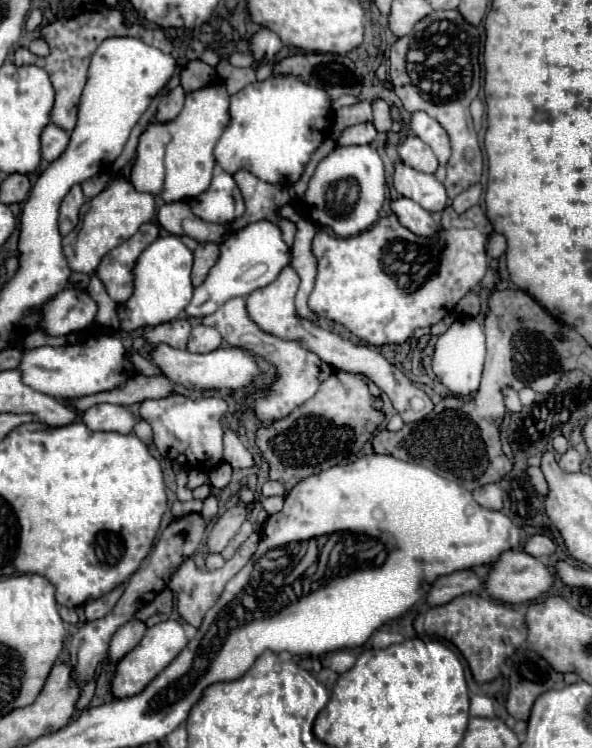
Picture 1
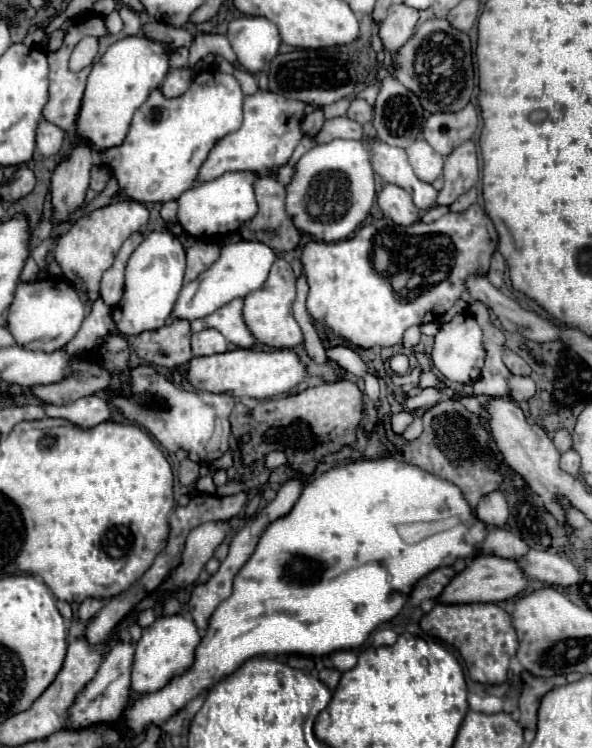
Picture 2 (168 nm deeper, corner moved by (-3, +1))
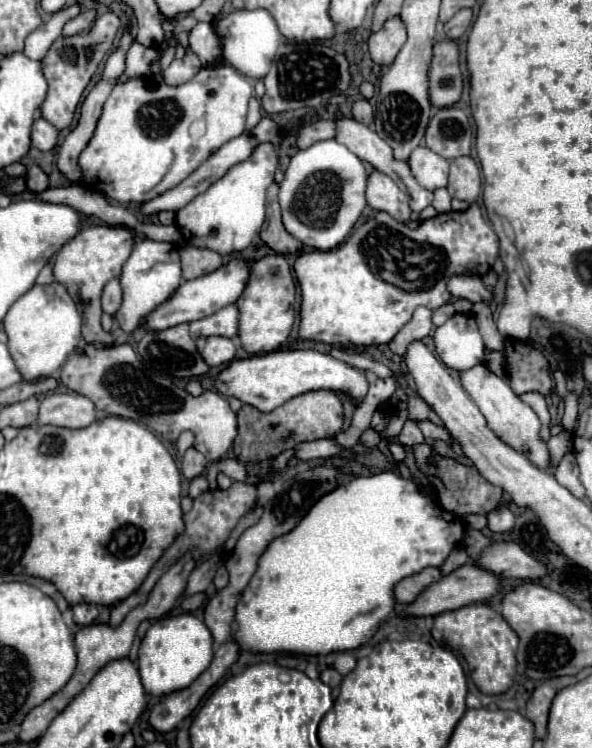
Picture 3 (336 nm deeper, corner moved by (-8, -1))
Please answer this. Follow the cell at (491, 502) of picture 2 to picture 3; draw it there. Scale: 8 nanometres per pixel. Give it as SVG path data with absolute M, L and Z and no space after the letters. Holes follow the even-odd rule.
M501 503L495 511L487 513L487 521L489 521L487 527L489 527L493 533L505 533L505 531L511 531L511 529L513 529L513 525L515 525L515 515L511 513L511 509L509 509L505 503Z

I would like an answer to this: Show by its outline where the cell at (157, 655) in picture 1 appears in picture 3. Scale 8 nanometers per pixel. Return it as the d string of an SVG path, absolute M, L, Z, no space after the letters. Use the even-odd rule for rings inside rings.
M191 613L163 617L155 621L145 633L139 647L139 675L147 695L169 695L177 689L189 687L213 659L213 637L201 619Z

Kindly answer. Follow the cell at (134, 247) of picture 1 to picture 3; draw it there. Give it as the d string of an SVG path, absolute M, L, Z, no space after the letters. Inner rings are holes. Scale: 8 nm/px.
M111 279L103 289L103 311L115 315L121 307L121 285L119 279Z

